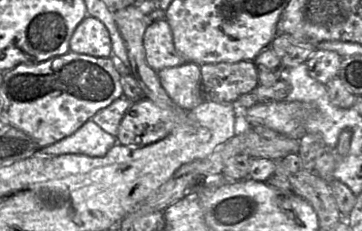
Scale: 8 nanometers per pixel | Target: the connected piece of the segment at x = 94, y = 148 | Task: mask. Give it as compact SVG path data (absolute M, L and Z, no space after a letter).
M91 119L71 135L38 151L49 155L81 154L103 157L117 143L117 136L105 132Z

